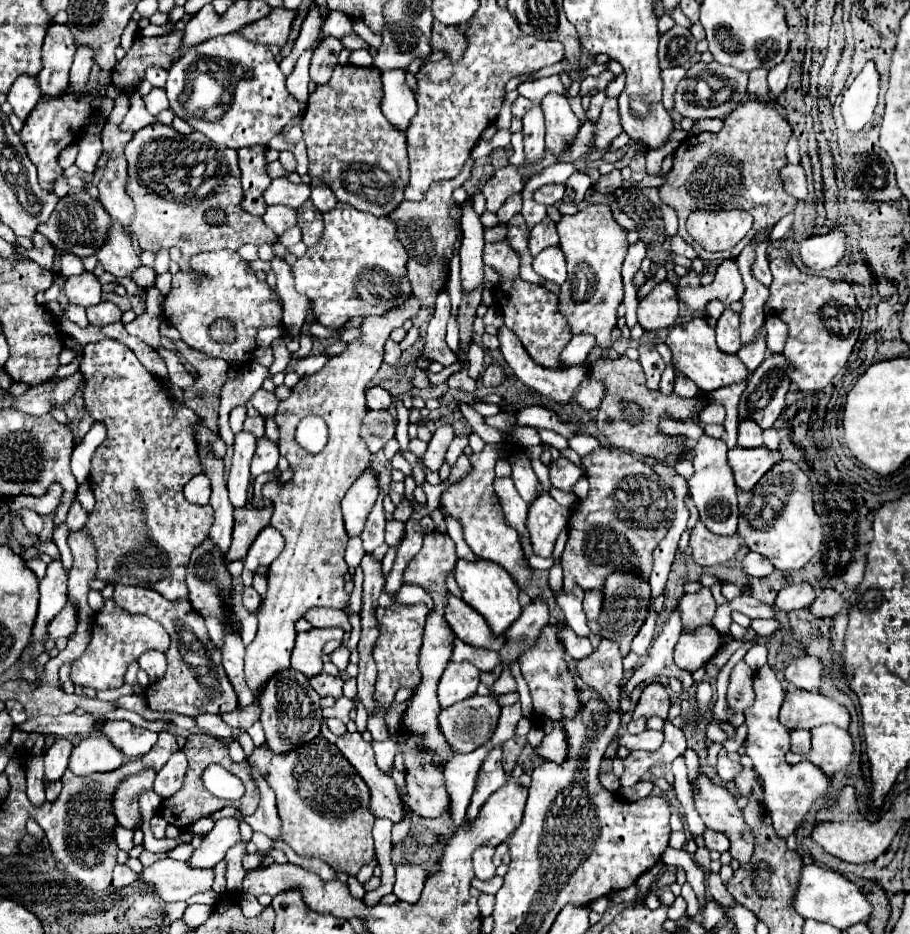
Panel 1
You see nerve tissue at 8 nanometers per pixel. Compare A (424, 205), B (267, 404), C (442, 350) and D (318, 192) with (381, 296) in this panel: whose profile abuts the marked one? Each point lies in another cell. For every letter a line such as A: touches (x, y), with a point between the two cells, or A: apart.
A: touches (405, 251)
B: apart
C: apart
D: touches (331, 208)

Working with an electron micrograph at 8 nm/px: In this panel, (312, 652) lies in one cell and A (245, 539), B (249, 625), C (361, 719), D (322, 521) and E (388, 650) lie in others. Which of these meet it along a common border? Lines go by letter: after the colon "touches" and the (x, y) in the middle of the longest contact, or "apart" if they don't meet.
A: apart
B: apart
C: apart
D: touches (291, 650)
E: apart

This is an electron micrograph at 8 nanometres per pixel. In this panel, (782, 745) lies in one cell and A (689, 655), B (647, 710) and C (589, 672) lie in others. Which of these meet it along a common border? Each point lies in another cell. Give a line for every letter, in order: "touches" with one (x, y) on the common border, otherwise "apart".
A: apart
B: apart
C: apart

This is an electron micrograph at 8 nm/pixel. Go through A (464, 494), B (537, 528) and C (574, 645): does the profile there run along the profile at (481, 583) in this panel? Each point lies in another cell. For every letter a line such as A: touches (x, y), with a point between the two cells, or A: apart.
A: touches (504, 568)
B: apart
C: apart

